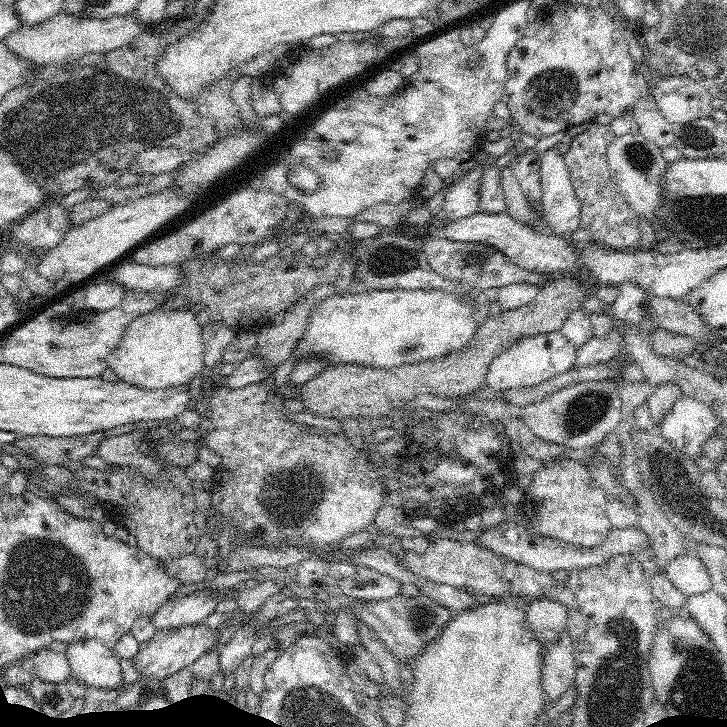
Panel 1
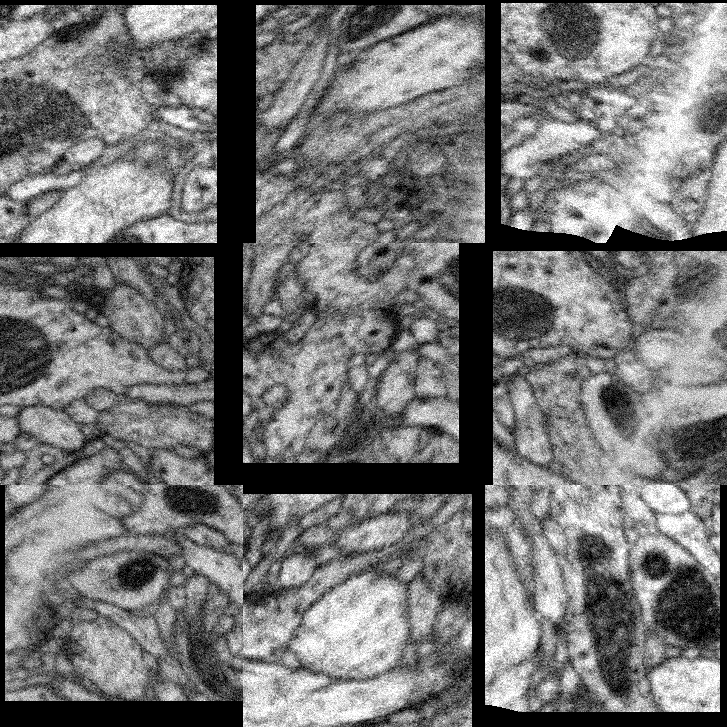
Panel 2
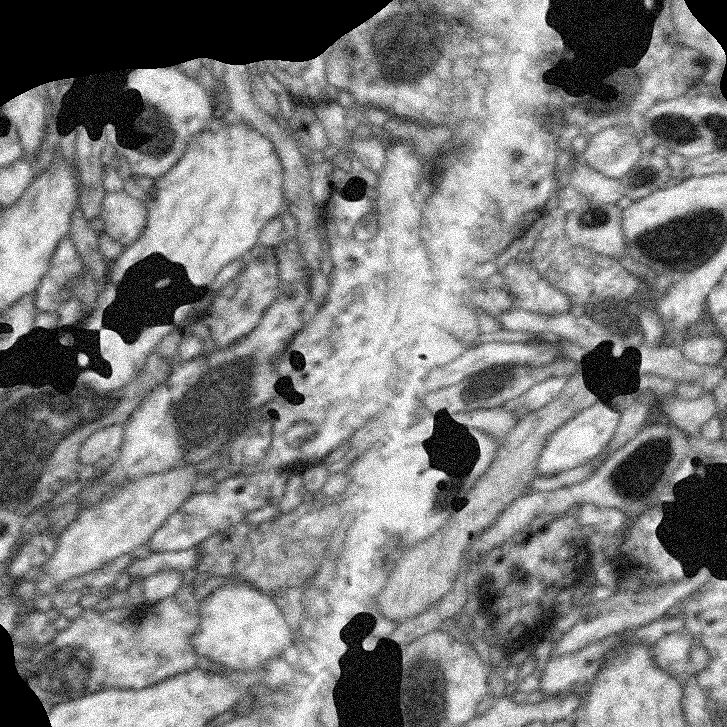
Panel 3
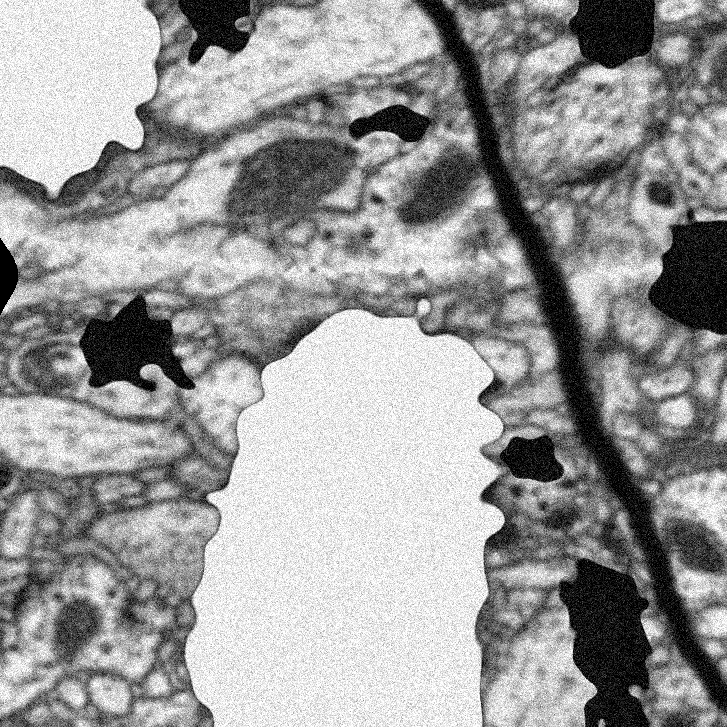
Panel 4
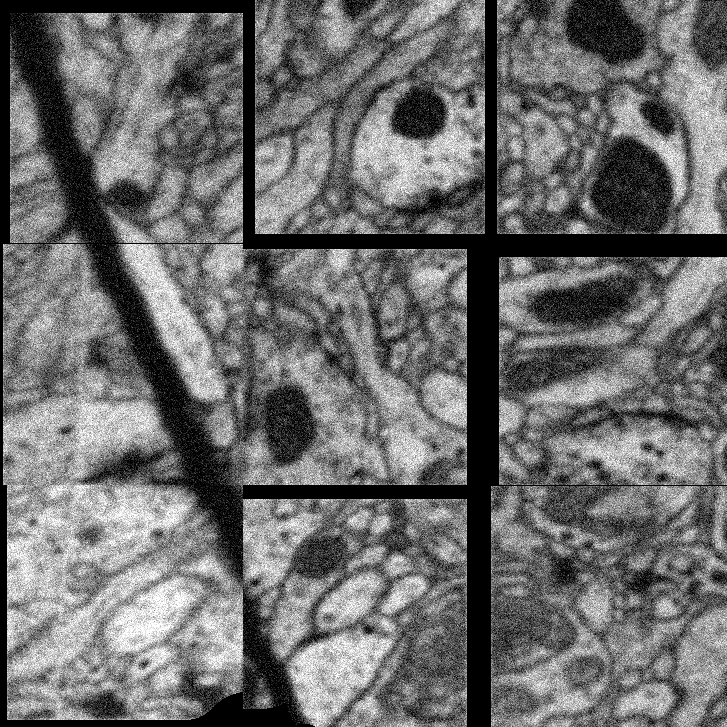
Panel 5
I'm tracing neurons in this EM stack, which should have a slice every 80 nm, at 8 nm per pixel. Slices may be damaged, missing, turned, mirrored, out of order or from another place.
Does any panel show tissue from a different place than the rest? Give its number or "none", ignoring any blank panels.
5

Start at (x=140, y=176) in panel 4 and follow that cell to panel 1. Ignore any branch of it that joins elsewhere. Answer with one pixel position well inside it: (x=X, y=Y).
(x=156, y=161)

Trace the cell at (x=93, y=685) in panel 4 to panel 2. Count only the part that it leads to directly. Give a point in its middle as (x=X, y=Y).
(x=52, y=426)

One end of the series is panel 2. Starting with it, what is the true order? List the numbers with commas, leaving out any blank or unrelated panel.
2, 1, 3, 4

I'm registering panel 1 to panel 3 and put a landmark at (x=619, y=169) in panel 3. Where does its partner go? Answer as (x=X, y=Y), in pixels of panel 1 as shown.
(x=675, y=117)

